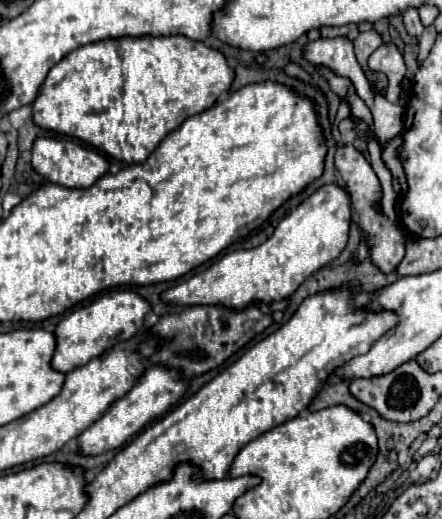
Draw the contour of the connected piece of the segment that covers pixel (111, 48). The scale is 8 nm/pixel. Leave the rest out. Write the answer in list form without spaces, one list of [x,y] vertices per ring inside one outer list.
[[[181,34],[107,38],[73,50],[49,70],[35,102],[31,104],[33,122],[43,130],[79,138],[127,164],[139,164],[145,162],[157,144],[181,126],[185,118],[211,108],[215,100],[229,90],[231,82],[233,70],[227,66],[225,56],[199,40]]]

